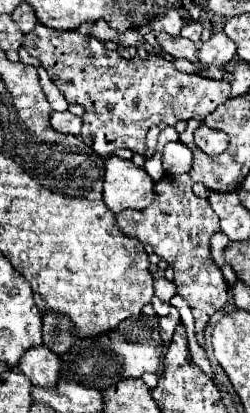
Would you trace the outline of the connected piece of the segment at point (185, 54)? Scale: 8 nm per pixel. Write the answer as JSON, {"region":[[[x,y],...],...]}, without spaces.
{"region":[[[160,32],[158,34],[158,42],[160,42],[160,48],[174,56],[174,58],[188,58],[190,62],[194,64],[200,64],[198,58],[196,58],[196,44],[186,40],[186,38],[180,38],[180,36],[170,36],[166,32]]]}

